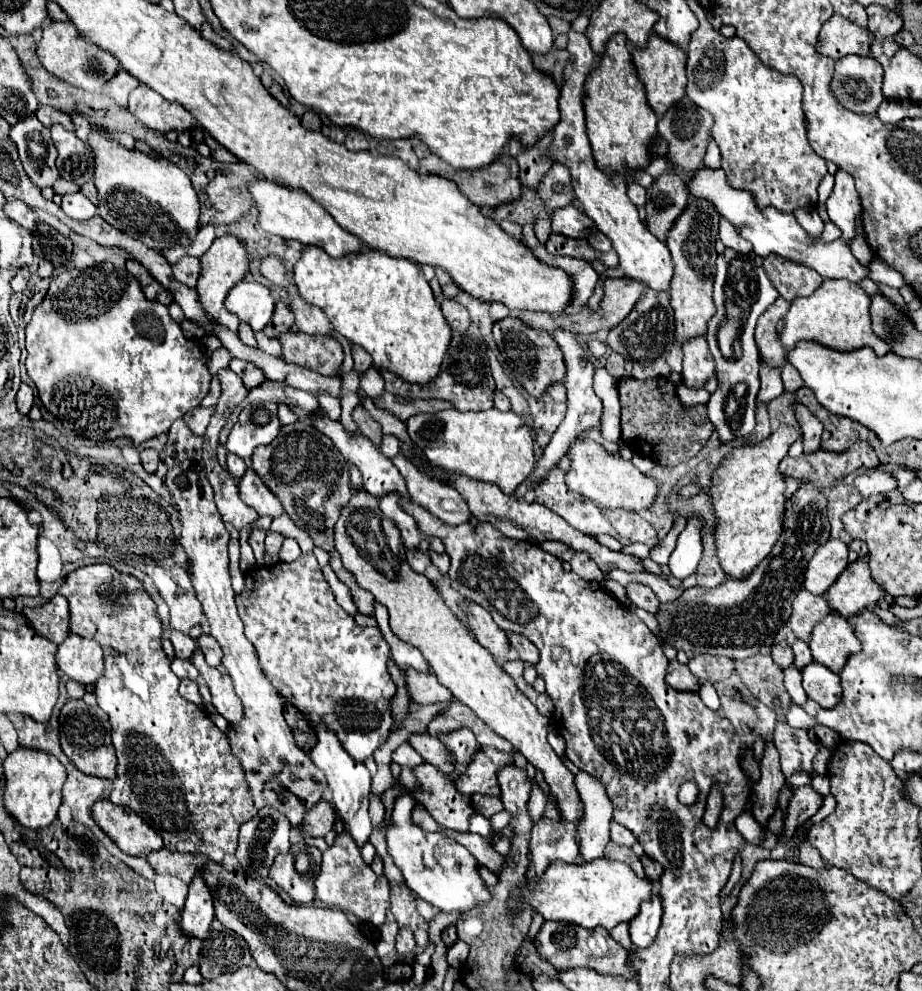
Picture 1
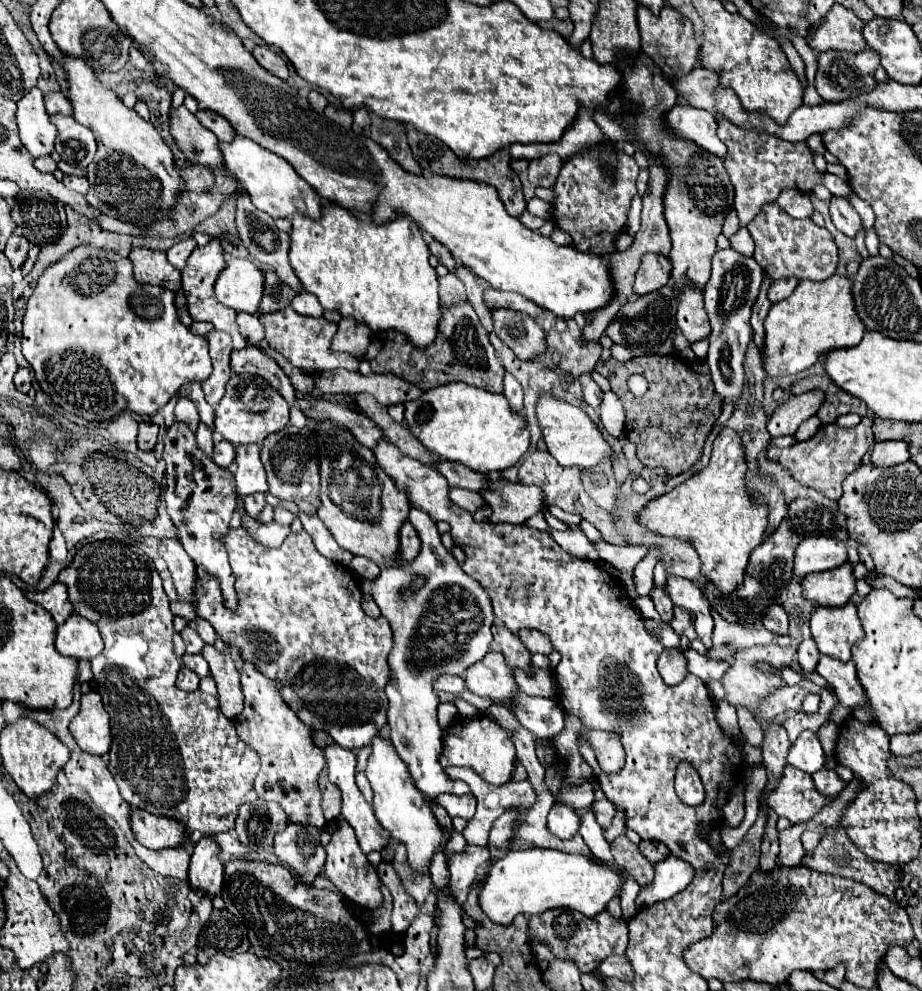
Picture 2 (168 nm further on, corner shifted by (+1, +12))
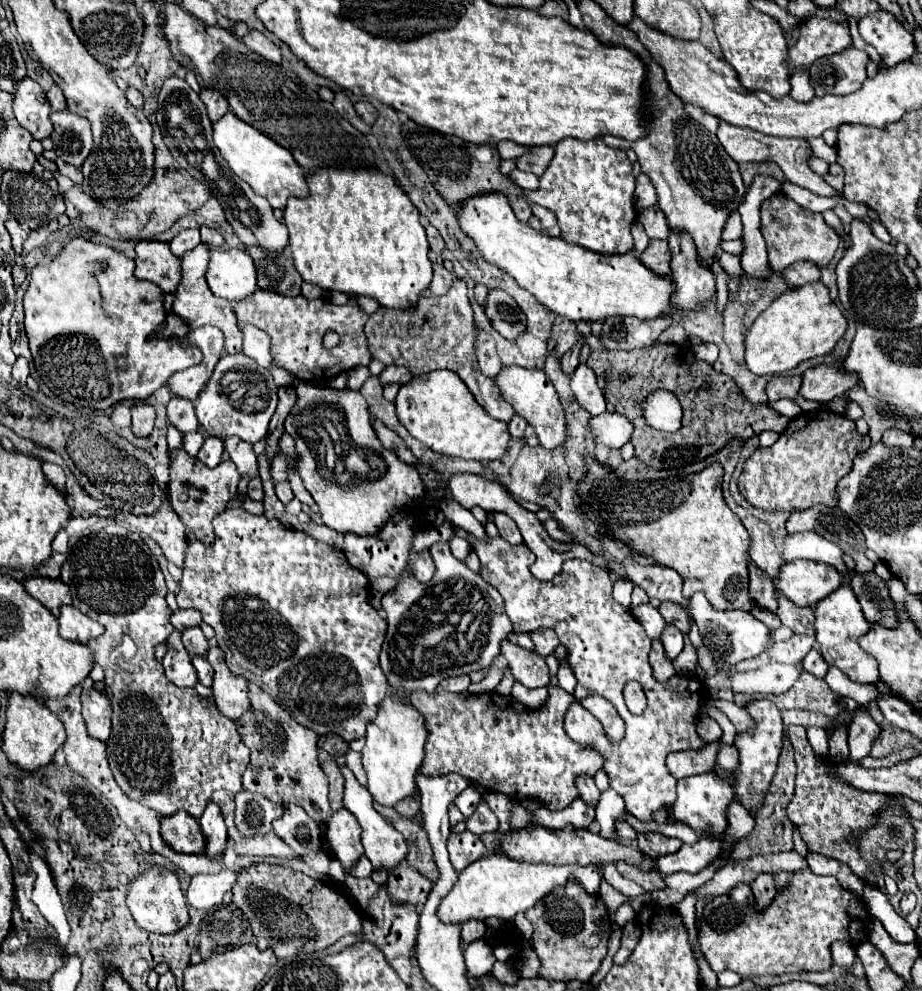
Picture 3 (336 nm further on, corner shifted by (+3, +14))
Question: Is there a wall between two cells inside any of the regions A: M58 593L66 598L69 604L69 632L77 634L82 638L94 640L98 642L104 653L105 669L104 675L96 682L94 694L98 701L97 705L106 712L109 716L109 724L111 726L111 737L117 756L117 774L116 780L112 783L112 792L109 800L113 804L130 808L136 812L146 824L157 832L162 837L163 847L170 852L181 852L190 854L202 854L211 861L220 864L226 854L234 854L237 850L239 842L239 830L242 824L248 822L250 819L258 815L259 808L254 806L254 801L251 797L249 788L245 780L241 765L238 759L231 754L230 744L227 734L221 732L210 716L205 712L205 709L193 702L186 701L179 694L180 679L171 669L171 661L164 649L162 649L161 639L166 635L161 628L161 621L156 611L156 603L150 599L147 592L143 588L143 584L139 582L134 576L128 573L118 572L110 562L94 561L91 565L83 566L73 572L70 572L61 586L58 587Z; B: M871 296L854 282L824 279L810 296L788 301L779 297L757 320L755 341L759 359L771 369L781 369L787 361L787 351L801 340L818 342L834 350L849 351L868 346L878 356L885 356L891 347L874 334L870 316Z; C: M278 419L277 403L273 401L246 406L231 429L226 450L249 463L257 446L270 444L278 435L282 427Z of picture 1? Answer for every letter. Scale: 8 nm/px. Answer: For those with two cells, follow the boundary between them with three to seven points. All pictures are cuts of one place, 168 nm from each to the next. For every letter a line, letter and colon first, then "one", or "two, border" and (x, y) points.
A: one
B: two, border (791, 301), (787, 311), (776, 324), (779, 341), (786, 351)
C: one

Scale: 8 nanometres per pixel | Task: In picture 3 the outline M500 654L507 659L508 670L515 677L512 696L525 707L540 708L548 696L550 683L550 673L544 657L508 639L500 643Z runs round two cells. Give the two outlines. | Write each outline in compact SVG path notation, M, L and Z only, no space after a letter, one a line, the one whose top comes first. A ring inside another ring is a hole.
M508 639L500 643L500 654L507 659L508 670L515 677L515 681L529 689L548 687L550 673L544 657L513 644Z
M515 681L512 687L512 696L525 707L538 709L543 705L548 696L548 687L542 689L529 689Z

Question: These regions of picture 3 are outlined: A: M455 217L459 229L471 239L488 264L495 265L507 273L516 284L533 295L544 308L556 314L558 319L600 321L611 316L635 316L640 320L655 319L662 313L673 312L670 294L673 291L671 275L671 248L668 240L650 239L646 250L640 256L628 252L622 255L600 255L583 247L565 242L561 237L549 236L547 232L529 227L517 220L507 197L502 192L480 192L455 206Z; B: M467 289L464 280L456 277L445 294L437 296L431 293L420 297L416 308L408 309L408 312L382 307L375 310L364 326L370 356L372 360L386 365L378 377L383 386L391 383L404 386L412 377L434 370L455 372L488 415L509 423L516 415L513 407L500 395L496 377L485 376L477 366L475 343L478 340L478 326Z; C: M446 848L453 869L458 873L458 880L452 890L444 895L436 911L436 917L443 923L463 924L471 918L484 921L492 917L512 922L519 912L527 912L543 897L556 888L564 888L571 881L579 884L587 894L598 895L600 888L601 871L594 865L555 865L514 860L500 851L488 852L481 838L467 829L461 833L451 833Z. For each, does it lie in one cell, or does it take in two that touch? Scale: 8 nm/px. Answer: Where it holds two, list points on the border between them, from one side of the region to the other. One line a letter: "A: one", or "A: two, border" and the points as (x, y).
A: two, border (638, 257), (652, 271), (668, 278)
B: two, border (386, 365), (402, 365), (412, 376)
C: two, border (489, 854), (472, 861), (458, 873)

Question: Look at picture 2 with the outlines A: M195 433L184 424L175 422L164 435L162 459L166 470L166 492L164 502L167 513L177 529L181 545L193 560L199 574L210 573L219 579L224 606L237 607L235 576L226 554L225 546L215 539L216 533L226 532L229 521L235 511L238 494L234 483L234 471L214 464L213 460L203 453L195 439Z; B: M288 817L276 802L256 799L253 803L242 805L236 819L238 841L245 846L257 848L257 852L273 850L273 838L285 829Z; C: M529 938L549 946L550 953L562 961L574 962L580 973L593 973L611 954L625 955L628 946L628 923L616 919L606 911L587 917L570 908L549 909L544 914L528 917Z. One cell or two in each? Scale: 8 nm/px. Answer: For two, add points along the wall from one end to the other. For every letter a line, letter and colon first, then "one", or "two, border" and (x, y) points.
A: one
B: one
C: one

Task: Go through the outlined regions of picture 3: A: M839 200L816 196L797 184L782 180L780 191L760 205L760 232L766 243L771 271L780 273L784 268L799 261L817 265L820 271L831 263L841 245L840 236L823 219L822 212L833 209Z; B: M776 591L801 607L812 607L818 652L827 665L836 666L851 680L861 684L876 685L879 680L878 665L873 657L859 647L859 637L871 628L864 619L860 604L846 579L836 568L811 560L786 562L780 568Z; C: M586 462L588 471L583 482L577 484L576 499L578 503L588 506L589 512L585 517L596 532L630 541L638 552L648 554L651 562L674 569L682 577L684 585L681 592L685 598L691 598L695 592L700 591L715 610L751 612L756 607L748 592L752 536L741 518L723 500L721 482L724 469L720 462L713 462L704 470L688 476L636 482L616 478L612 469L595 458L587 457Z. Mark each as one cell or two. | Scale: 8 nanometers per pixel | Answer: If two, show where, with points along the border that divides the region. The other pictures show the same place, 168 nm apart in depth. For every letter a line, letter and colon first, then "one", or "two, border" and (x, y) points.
A: two, border (780, 190), (787, 198), (794, 200), (801, 207), (809, 211), (821, 213)
B: two, border (846, 583), (823, 597), (812, 607)
C: one

